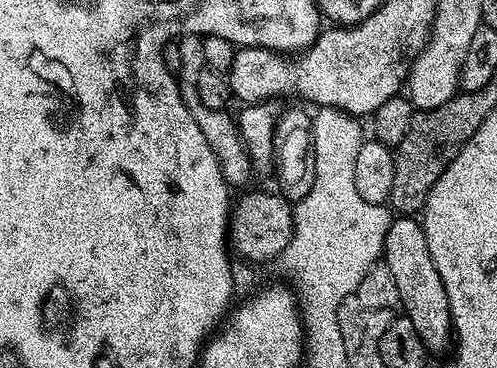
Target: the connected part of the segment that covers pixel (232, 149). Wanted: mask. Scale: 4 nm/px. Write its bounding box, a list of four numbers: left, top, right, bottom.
[177,34,253,187]

